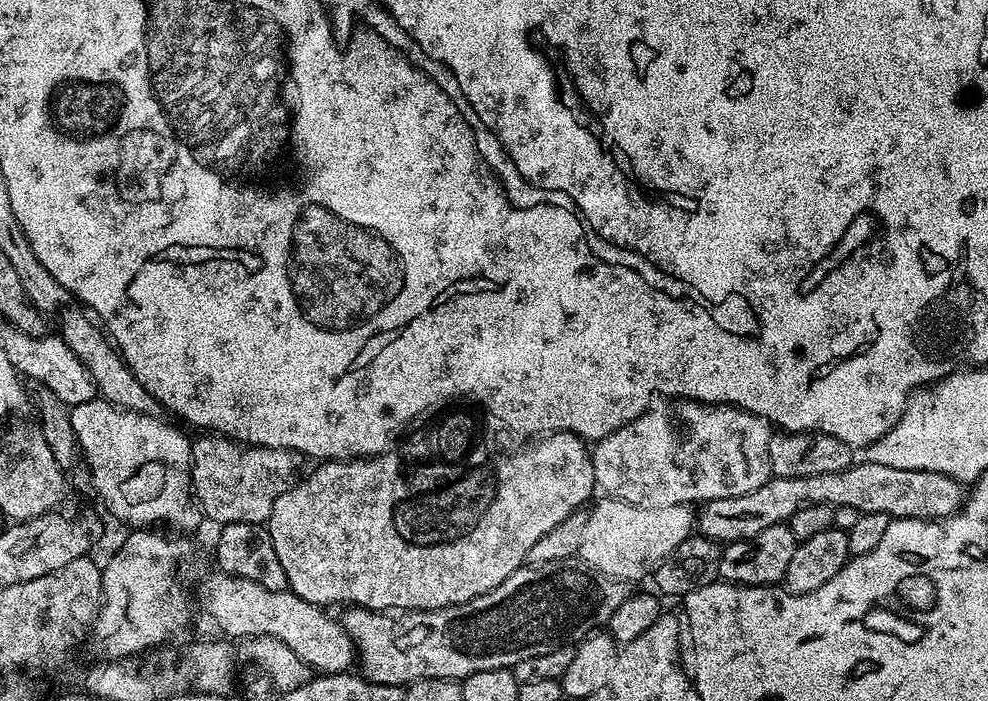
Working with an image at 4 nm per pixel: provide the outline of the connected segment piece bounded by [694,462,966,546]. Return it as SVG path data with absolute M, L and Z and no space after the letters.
M856 462L853 463L852 467L834 474L814 474L806 478L773 476L771 480L758 486L758 490L750 490L750 494L738 494L734 498L718 498L707 501L699 509L694 524L699 535L705 536L707 540L714 540L727 546L737 542L751 542L756 539L758 534L762 534L762 530L766 530L766 526L785 523L795 512L811 504L827 504L832 508L854 506L854 510L861 513L886 514L889 518L941 521L954 515L963 506L965 499L965 485L946 474L938 474L930 470L898 470L894 466Z

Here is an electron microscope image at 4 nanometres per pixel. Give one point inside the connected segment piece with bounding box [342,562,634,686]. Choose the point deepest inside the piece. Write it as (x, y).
(542, 607)

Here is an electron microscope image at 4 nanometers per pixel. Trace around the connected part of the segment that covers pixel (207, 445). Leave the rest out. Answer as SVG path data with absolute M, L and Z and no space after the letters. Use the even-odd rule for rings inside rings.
M200 434L192 440L192 495L201 513L216 526L234 522L267 525L274 502L297 483L302 457L290 448L257 448L228 439L223 434Z

